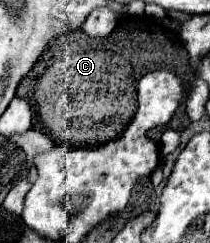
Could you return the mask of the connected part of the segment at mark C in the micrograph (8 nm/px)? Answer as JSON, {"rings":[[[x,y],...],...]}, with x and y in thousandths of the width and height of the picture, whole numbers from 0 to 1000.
{"rings":[[[595,70],[500,160],[414,160],[367,136],[252,160],[90,342],[81,399],[167,432],[262,597],[443,613],[586,556],[652,457],[652,342],[738,284],[910,292],[871,169],[748,86]]]}

